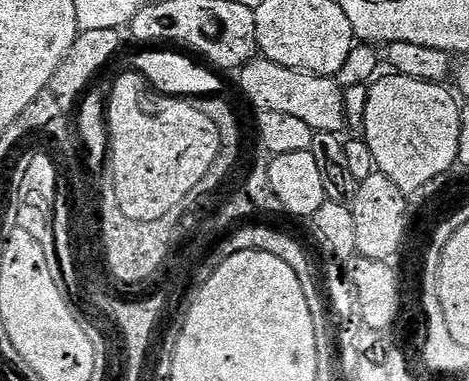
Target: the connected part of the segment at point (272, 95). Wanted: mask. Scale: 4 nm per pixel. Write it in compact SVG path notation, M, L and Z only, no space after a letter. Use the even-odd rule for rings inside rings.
M257 57L239 68L239 75L240 91L253 103L256 111L273 111L299 117L315 132L325 131L340 135L345 130L344 88L333 76L310 75L307 71L286 69L263 57Z

